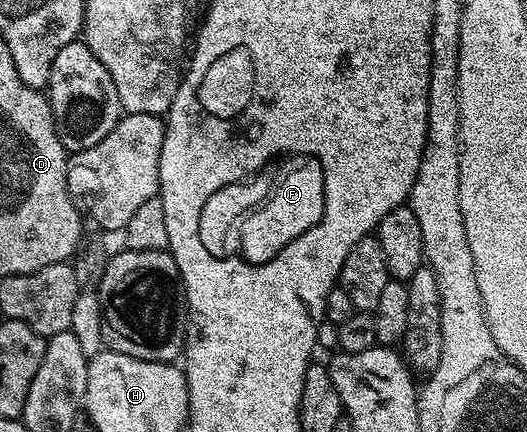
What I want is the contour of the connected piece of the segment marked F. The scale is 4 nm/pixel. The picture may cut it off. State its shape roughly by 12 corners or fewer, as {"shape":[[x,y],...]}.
{"shape":[[284,157],[221,188],[199,217],[210,254],[267,262],[318,224],[321,160]]}

